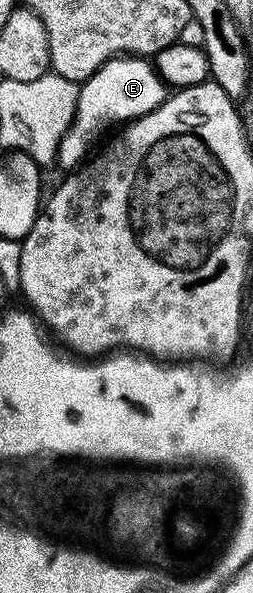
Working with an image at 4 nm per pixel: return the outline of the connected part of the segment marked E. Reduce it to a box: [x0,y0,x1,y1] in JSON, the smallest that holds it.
[55,54,166,170]

